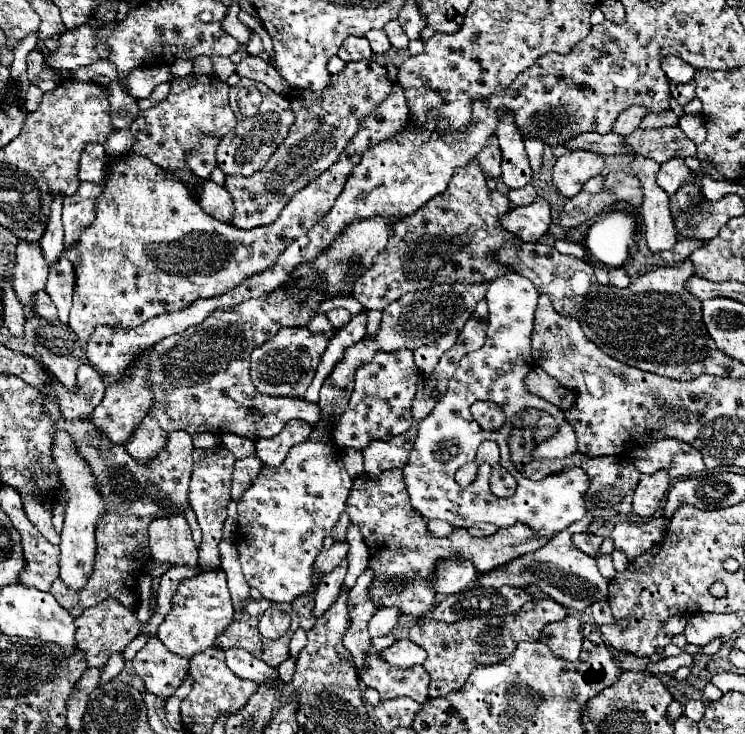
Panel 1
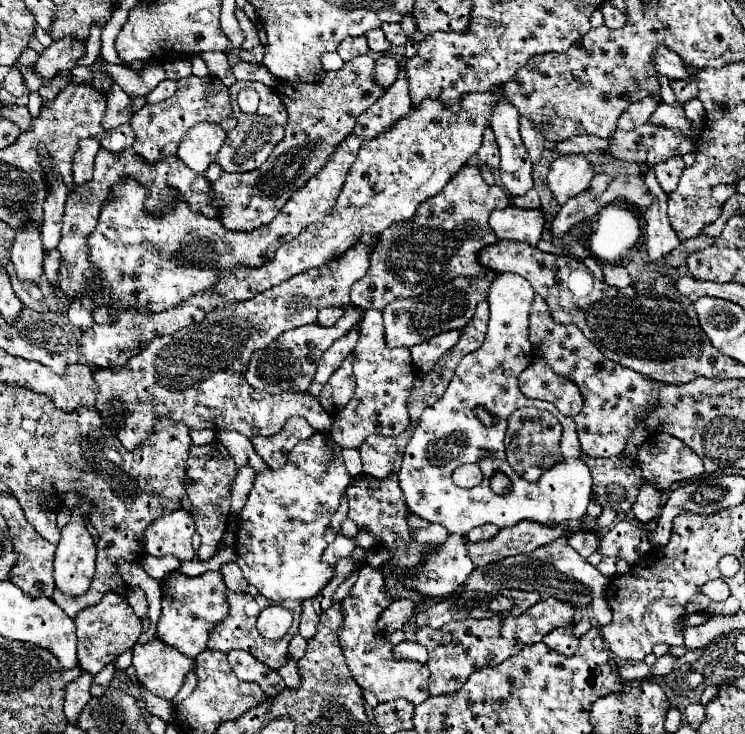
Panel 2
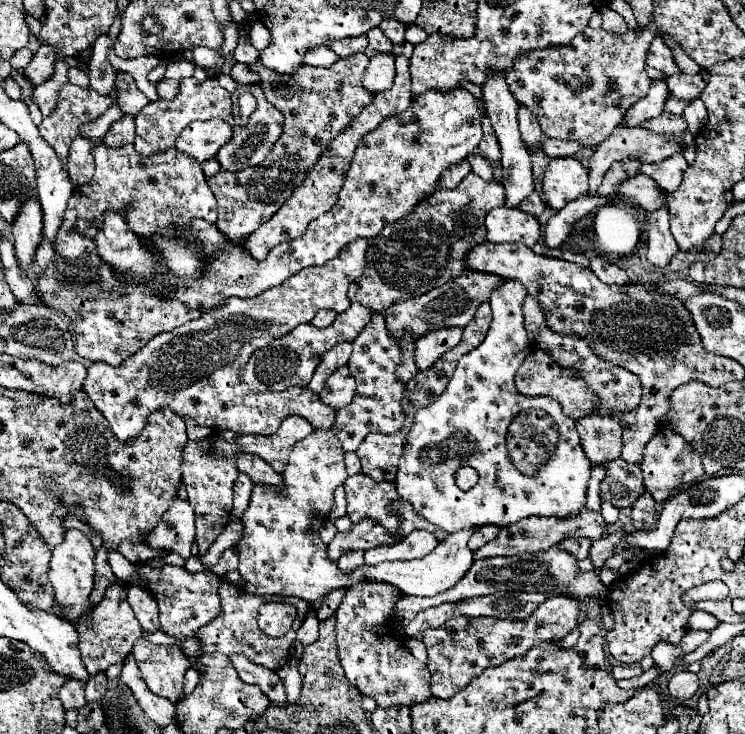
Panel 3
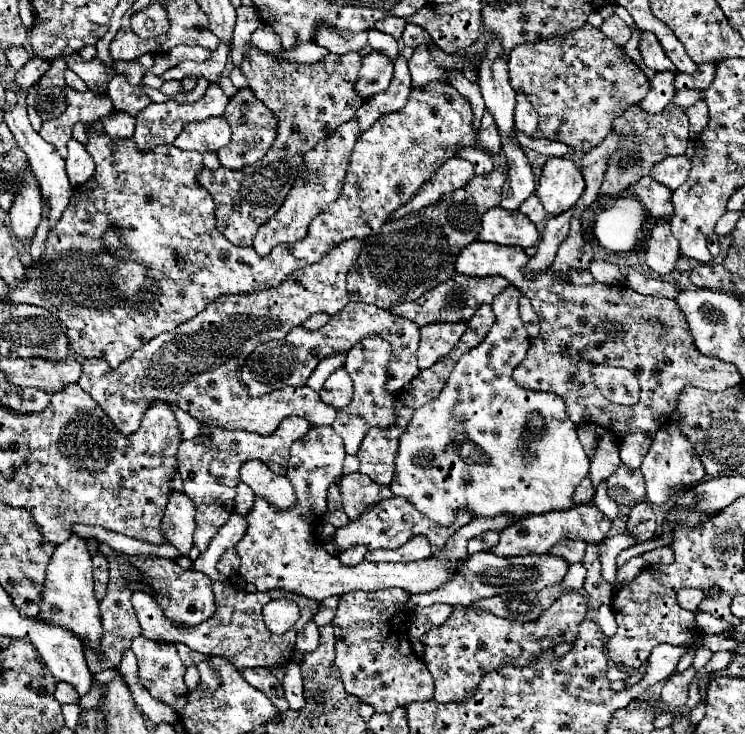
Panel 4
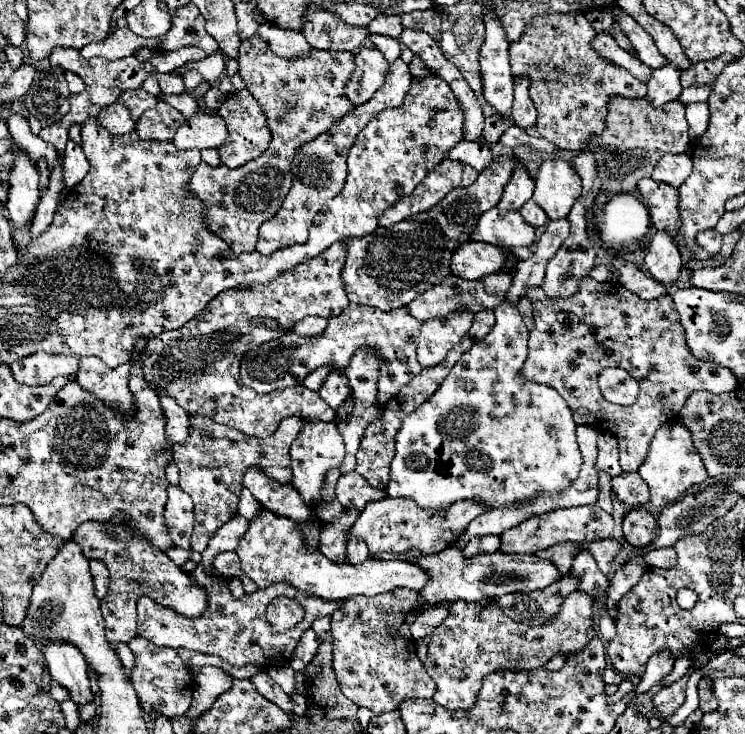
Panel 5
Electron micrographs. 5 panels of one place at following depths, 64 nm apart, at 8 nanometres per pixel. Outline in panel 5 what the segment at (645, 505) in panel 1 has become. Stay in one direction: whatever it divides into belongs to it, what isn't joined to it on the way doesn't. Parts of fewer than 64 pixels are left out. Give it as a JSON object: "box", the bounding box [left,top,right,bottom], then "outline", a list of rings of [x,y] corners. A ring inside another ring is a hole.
{"box":[622,508,656,548],"outline":[[[634,508],[626,514],[622,530],[628,544],[642,548],[652,544],[652,540],[656,538],[656,520],[644,508]]]}

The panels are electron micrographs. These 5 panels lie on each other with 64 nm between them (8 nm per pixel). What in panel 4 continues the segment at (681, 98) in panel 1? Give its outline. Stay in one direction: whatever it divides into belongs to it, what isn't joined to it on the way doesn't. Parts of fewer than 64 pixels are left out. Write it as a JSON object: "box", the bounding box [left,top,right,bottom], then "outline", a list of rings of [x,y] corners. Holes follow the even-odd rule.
{"box":[676,64,716,90],"outline":[[[700,64],[694,74],[678,72],[676,74],[676,90],[682,90],[682,88],[706,90],[714,80],[714,72],[716,72],[716,64]]]}

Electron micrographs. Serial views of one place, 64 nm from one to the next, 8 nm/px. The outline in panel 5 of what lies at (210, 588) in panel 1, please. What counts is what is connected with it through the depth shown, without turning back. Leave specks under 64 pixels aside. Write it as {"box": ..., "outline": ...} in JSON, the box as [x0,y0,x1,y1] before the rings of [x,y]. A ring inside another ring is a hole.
{"box":[72,512,208,644],"outline":[[[116,512],[110,522],[84,522],[76,528],[72,540],[76,544],[80,544],[84,556],[88,560],[100,560],[106,564],[106,568],[110,570],[110,588],[108,594],[102,598],[102,616],[106,622],[106,636],[108,642],[116,644],[116,642],[130,642],[136,636],[136,600],[140,596],[150,596],[152,600],[156,600],[158,604],[166,604],[170,608],[174,608],[178,614],[184,614],[188,618],[198,618],[204,614],[208,602],[206,602],[206,592],[204,588],[196,586],[194,580],[190,578],[190,574],[186,574],[180,566],[176,566],[162,550],[154,548],[150,544],[150,540],[142,534],[136,534],[132,528],[128,528],[128,514]]]}

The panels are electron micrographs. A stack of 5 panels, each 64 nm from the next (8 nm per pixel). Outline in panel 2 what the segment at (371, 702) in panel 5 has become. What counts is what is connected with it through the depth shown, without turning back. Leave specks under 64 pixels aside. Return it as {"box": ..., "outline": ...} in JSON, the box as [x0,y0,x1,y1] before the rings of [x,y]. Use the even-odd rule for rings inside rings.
{"box":[338,564,430,704],"outline":[[[364,564],[360,568],[356,584],[352,586],[350,594],[340,604],[342,616],[344,616],[344,622],[338,632],[340,648],[356,684],[362,690],[374,692],[378,702],[404,698],[412,704],[420,704],[428,700],[430,696],[428,694],[428,666],[426,664],[422,666],[420,662],[412,662],[412,660],[396,660],[392,656],[394,646],[386,640],[384,632],[376,630],[376,620],[380,618],[380,612],[388,608],[388,604],[392,604],[392,598],[386,592],[384,576],[378,570]]]}

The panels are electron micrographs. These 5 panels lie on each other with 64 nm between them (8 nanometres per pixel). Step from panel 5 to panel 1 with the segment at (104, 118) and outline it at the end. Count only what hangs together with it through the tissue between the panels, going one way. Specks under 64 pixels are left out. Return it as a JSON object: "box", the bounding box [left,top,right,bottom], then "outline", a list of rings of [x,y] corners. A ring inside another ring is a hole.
{"box":[104,128,134,156],"outline":[[[130,128],[114,130],[112,136],[108,136],[108,140],[104,142],[104,150],[110,156],[122,156],[122,154],[128,154],[130,152],[132,142],[134,142],[134,136],[132,136]]]}

